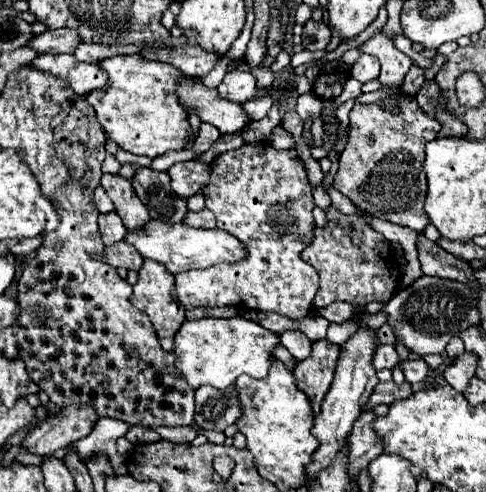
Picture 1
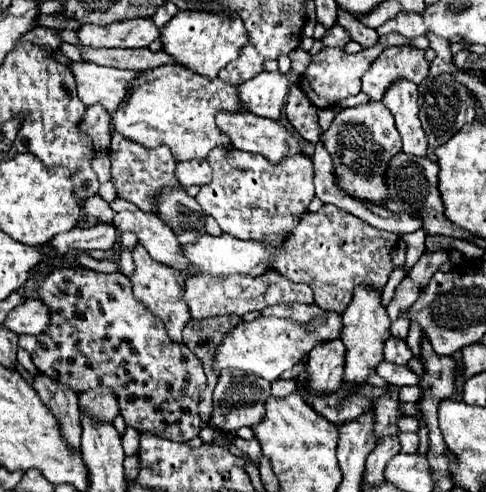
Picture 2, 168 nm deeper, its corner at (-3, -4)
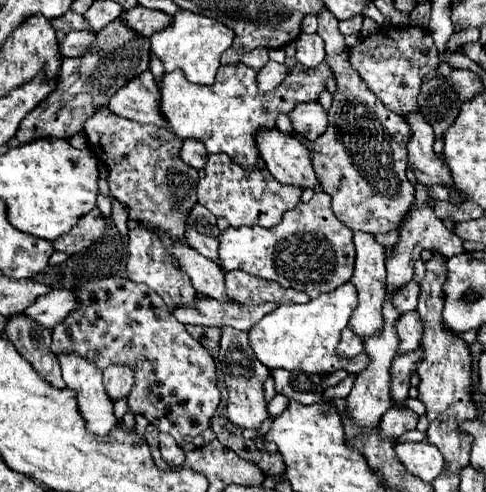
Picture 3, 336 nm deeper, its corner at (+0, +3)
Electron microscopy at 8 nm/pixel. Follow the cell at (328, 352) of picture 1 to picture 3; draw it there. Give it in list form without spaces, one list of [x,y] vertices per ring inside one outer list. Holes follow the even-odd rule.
[[[346,327],[344,333],[342,333],[342,339],[340,339],[338,347],[336,347],[336,353],[338,353],[340,357],[356,357],[362,349],[364,349],[362,341]]]

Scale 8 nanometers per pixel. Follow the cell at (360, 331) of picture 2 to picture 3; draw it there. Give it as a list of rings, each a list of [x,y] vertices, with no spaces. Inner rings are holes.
[[[354,233],[354,245],[356,245],[356,267],[354,267],[354,275],[352,275],[350,281],[352,281],[352,285],[356,287],[356,293],[358,293],[358,307],[354,309],[354,313],[348,321],[348,327],[362,341],[366,341],[368,337],[374,337],[376,333],[380,333],[380,329],[384,327],[384,319],[382,319],[382,307],[384,307],[384,301],[386,301],[384,247],[378,245],[374,241],[374,237],[368,235],[368,233]]]

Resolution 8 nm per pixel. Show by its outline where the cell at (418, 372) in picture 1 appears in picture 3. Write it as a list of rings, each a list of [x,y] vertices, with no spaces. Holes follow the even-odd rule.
[[[348,281],[332,293],[324,293],[308,303],[280,305],[272,313],[266,313],[250,331],[248,341],[258,357],[268,369],[288,369],[304,373],[334,373],[344,369],[348,373],[360,373],[368,367],[368,355],[363,351],[354,359],[342,359],[336,355],[336,345],[340,341],[340,331],[348,325],[352,311],[356,309],[356,289]]]

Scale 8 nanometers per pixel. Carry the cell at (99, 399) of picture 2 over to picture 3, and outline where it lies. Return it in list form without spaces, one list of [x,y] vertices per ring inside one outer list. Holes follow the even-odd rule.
[[[110,365],[104,369],[104,387],[106,393],[112,401],[124,399],[134,383],[134,373],[130,367],[120,367],[120,365]]]

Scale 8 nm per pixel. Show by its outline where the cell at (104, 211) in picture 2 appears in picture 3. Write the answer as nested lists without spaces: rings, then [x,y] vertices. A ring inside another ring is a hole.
[[[92,209],[92,213],[86,213],[84,217],[80,217],[80,221],[72,227],[70,233],[66,233],[64,237],[58,237],[54,241],[54,247],[58,251],[66,251],[66,253],[78,253],[82,249],[88,249],[96,239],[100,239],[104,235],[108,221],[102,217],[100,209]]]

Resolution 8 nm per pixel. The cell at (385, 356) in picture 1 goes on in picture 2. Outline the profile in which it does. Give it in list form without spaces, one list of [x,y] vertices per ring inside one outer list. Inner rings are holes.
[[[391,336],[385,342],[385,358],[389,362],[393,362],[393,364],[407,364],[413,358],[413,352],[409,350],[409,346],[407,346],[405,340]]]

